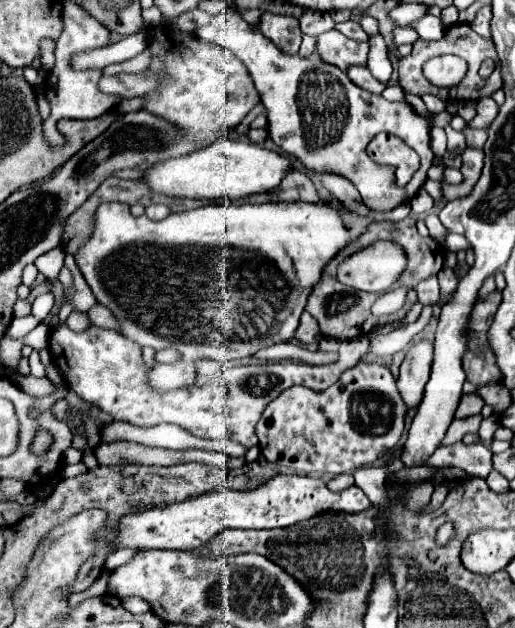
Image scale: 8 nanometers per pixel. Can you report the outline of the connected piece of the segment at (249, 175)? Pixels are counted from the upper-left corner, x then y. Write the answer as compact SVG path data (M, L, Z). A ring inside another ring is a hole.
M221 136L215 144L201 148L199 152L171 158L155 164L147 170L145 182L155 190L167 196L179 198L231 198L239 200L251 194L263 194L279 188L283 176L291 170L291 160L275 150L267 150L253 142L233 140L229 136Z

